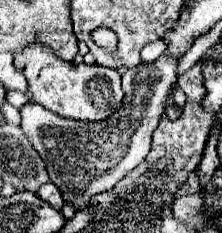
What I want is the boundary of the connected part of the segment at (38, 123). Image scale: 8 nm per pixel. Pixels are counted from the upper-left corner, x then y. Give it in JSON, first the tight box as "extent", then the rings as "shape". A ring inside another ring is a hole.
{"extent":[21,57,179,211],"shape":[[[159,57],[153,63],[141,63],[123,75],[123,105],[115,115],[99,123],[63,119],[45,107],[29,101],[21,107],[21,129],[47,165],[51,183],[59,187],[63,199],[73,203],[75,211],[85,209],[97,193],[109,191],[127,171],[137,167],[151,147],[151,133],[157,129],[165,111],[169,89],[177,83],[179,59]]]}

